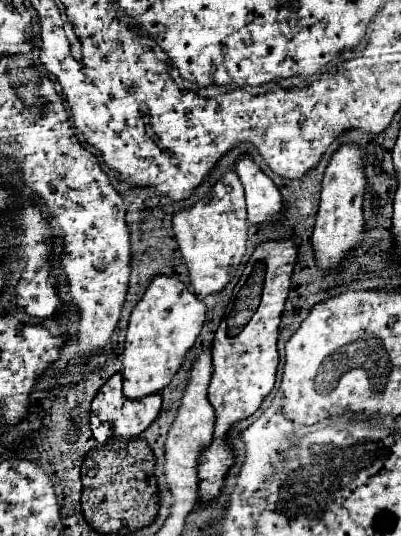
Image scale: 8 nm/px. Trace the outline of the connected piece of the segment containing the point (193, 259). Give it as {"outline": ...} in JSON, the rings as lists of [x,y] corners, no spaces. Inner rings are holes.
{"outline":[[[229,171],[215,185],[211,201],[199,201],[191,209],[183,209],[173,217],[173,231],[189,267],[189,279],[197,295],[211,295],[225,289],[239,267],[247,245],[249,221],[245,217],[245,197],[239,177]]]}

